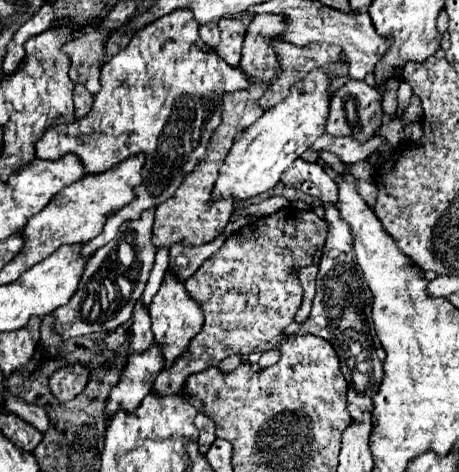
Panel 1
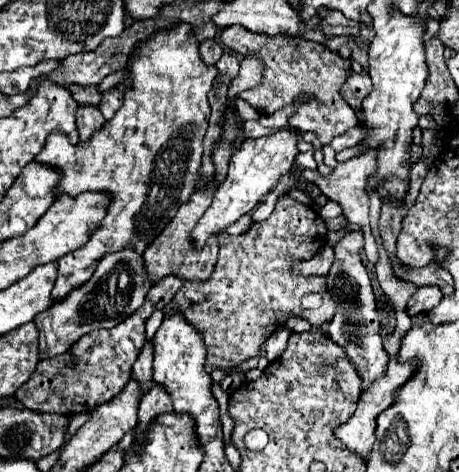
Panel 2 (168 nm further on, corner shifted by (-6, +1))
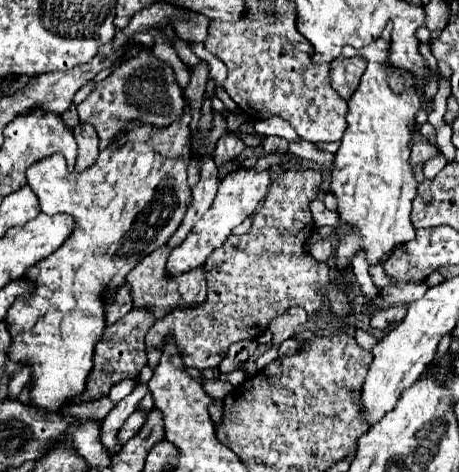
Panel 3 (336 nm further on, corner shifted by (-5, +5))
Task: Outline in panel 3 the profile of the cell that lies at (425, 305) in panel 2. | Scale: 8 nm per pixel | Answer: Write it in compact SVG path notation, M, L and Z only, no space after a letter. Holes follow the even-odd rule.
M403 303L403 305L395 305L395 307L387 307L387 309L377 311L377 313L371 317L371 327L375 327L375 329L385 329L385 327L389 327L389 325L393 325L393 323L399 323L399 321L405 317L407 307L409 307L409 305Z

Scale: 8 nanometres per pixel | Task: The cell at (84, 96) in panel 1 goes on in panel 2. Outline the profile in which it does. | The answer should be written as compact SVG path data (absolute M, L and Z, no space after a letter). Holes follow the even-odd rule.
M78 107L76 113L76 127L80 133L80 141L90 139L94 131L100 131L104 125L104 117L96 107Z

